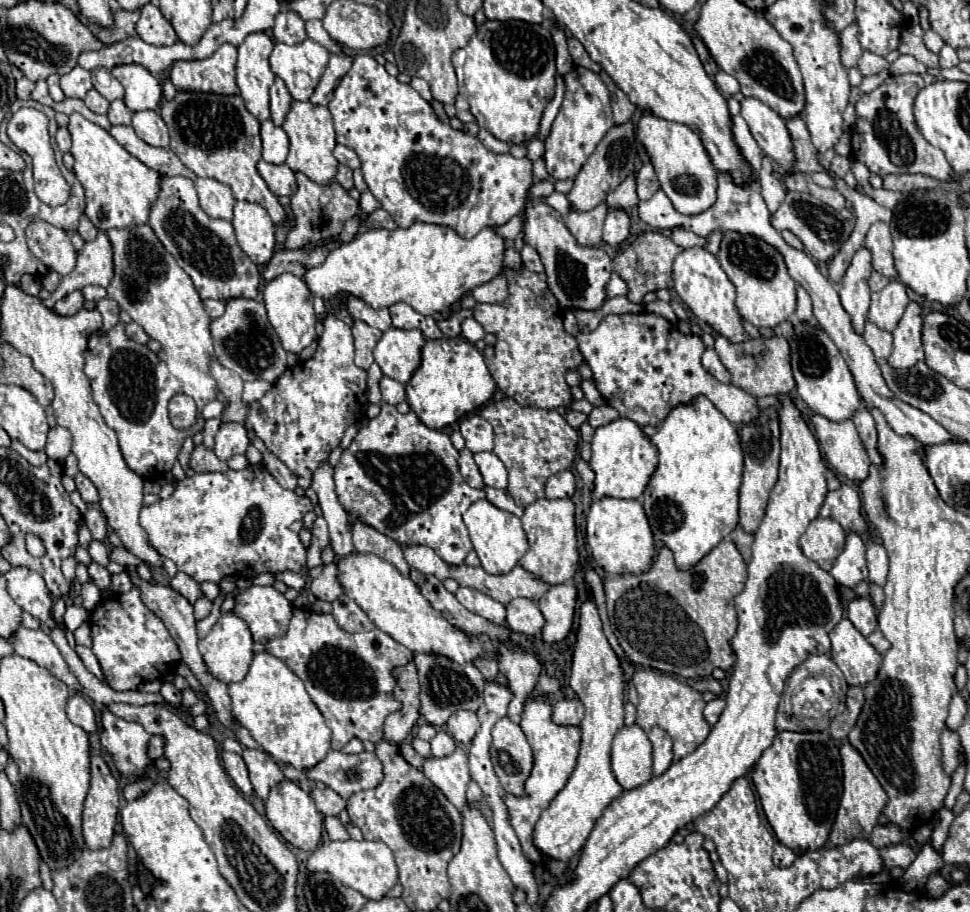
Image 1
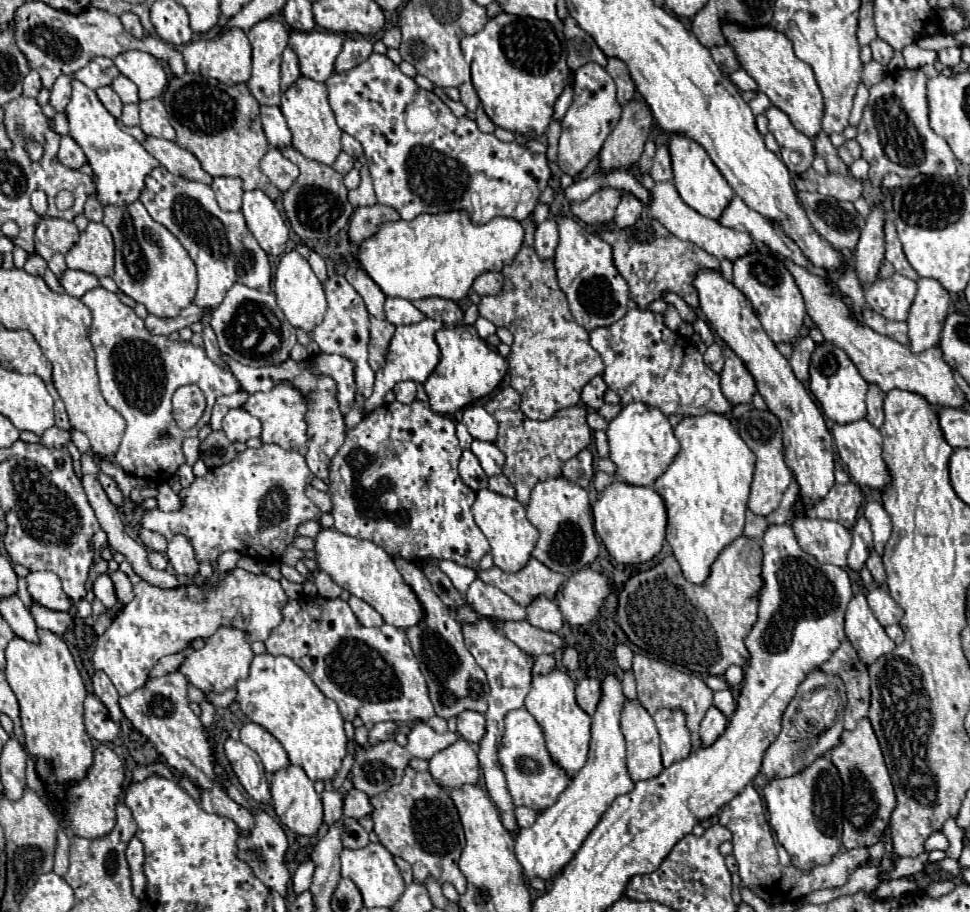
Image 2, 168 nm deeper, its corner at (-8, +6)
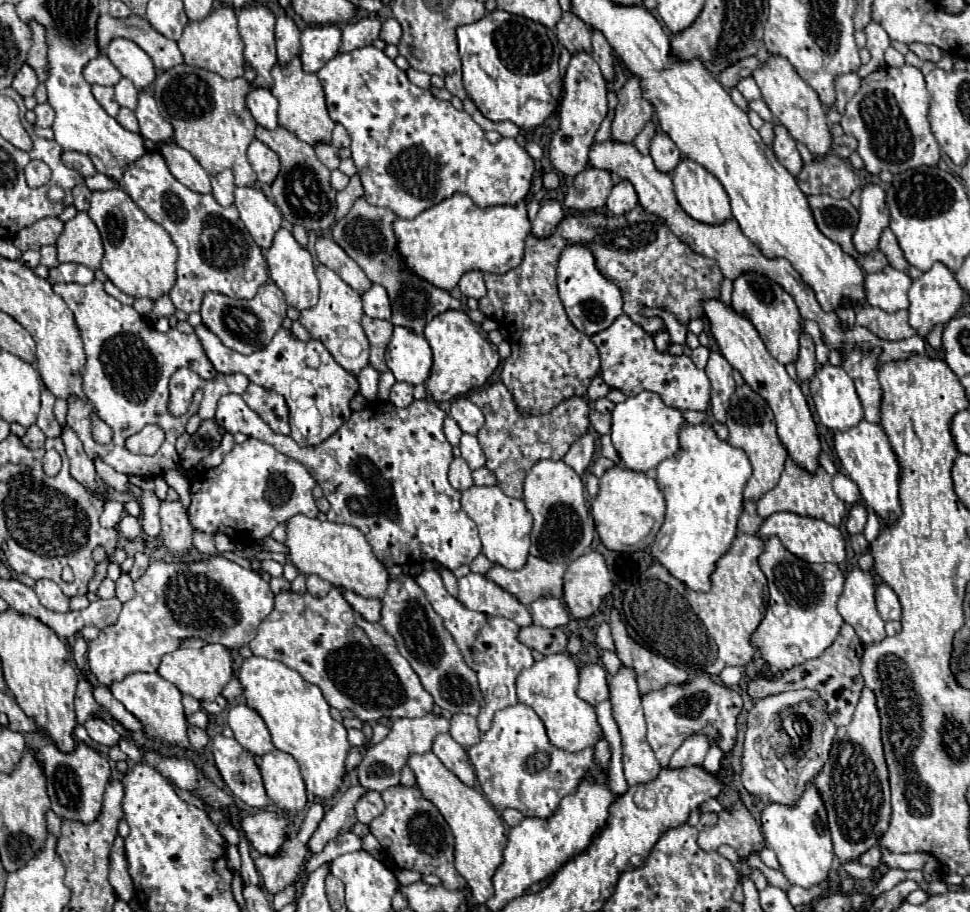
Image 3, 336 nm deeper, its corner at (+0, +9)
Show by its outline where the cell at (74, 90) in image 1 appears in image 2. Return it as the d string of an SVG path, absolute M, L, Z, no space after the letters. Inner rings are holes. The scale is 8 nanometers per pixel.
M95 57L83 69L75 73L75 79L87 85L89 89L99 89L103 85L111 85L111 81L119 75L113 59L109 57Z

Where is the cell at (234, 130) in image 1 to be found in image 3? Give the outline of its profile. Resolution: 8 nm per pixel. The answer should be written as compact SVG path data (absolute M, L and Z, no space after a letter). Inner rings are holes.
M189 64L173 66L157 76L153 94L161 116L173 124L177 146L185 148L209 176L229 168L235 174L237 186L253 186L257 176L247 160L247 148L255 140L255 126L245 96L251 84L245 78L225 80L215 72L195 68Z

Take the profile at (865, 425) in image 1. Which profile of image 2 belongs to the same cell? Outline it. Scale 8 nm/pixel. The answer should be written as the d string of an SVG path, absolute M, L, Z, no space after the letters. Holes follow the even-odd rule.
M869 385L869 391L867 391L867 421L873 425L873 427L881 427L883 425L883 391L877 387L877 385Z

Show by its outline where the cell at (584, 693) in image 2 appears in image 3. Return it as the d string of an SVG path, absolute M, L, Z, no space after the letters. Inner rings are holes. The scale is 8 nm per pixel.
M587 664L581 668L581 680L579 680L579 688L577 694L597 706L603 700L609 700L609 686L607 686L607 670L603 670L603 666L599 664Z

